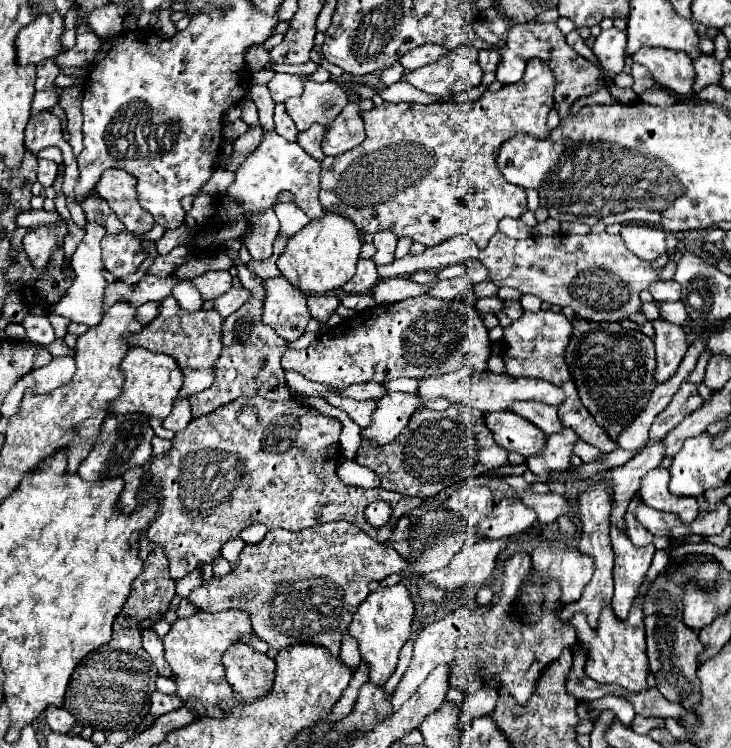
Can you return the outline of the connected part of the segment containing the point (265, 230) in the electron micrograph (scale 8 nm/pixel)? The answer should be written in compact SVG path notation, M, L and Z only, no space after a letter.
M267 208L265 212L259 212L259 216L255 216L253 222L255 224L251 228L251 234L243 240L243 244L251 252L253 260L269 258L273 254L275 236L279 234L277 216L275 216L275 212L271 208Z

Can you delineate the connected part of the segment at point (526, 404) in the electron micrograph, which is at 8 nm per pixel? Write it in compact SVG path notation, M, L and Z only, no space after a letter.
M523 400L523 402L513 402L509 406L509 410L523 416L525 420L529 420L537 428L541 428L545 434L559 432L563 428L559 418L557 418L555 406L549 406L549 404L543 404L543 402L533 402L533 400Z

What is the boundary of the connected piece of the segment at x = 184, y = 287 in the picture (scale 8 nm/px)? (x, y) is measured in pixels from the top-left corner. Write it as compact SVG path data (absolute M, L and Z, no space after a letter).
M183 282L175 286L175 292L171 292L173 298L177 298L179 306L187 308L187 310L197 310L199 306L203 306L201 294L199 290L193 286L193 282Z

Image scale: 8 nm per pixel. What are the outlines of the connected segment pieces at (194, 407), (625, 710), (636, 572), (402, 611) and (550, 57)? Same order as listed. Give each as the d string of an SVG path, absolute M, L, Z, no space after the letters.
M227 240L225 246L221 246L221 248L223 248L223 252L227 252L233 258L241 284L245 288L249 288L253 292L253 296L251 296L251 300L247 300L247 304L243 304L243 308L239 308L237 312L233 312L231 316L227 316L223 320L223 338L221 338L223 350L221 350L221 358L215 364L215 384L209 390L197 392L195 396L189 398L191 412L195 418L209 414L215 408L219 408L235 398L241 398L241 396L249 398L253 394L259 394L269 400L289 400L295 394L293 388L289 388L289 384L285 380L285 370L281 368L281 356L287 350L287 340L283 340L273 328L269 328L261 320L263 302L265 302L263 280L251 268L247 268L247 264L243 260L239 260L241 242Z
M603 696L603 700L593 700L593 702L587 702L589 708L595 708L595 710L613 710L617 720L621 720L623 726L629 726L631 728L631 720L633 720L633 710L629 706L629 702L625 698L617 698L617 696Z
M611 526L611 542L615 552L615 568L613 568L615 594L611 600L611 608L615 610L615 616L623 620L627 618L629 608L633 606L633 600L637 596L637 590L645 580L645 574L655 554L655 546L631 544L629 536L617 526Z
M403 582L371 592L357 608L353 622L349 624L349 634L355 636L355 640L359 642L361 658L369 662L371 666L369 678L375 684L385 684L395 672L399 652L413 632L413 616L415 616L415 602L409 586L403 586Z
M525 22L525 24L513 24L509 28L507 38L505 38L505 48L501 52L501 62L499 62L499 68L497 68L497 80L501 84L515 84L515 82L519 82L523 78L523 70L525 70L525 64L527 64L529 58L539 58L553 70L556 80L553 99L561 118L569 114L571 104L575 100L579 100L583 96L589 96L589 94L597 92L599 88L603 88L601 70L597 66L593 66L589 60L585 60L583 56L579 56L565 42L563 32L553 22L549 22L549 24Z

